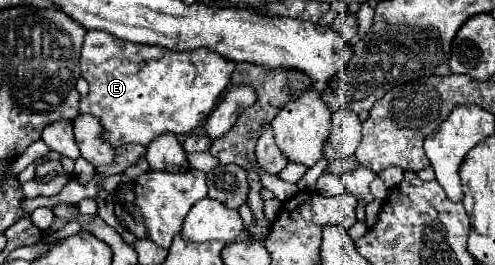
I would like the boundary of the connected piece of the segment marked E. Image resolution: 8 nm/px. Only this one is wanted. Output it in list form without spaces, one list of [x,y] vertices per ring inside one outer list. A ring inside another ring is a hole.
[[[94,30],[86,32],[80,66],[82,66],[82,78],[86,78],[86,82],[90,84],[88,96],[80,100],[80,112],[88,112],[100,118],[104,126],[104,140],[108,140],[114,148],[122,144],[146,146],[150,144],[150,140],[154,140],[154,136],[162,132],[174,132],[174,134],[192,132],[214,110],[218,98],[230,84],[230,74],[234,70],[234,62],[206,48],[198,48],[194,52],[170,52],[166,48],[114,40],[114,36]]]

